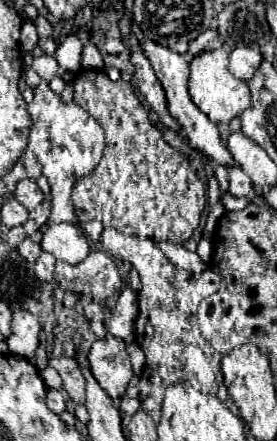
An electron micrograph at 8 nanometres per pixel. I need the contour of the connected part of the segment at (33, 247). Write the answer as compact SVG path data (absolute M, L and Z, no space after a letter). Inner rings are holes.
M25 239L21 245L19 245L19 255L27 261L27 263L31 263L31 265L35 265L35 261L39 259L39 255L41 255L41 247L33 241L33 239Z

